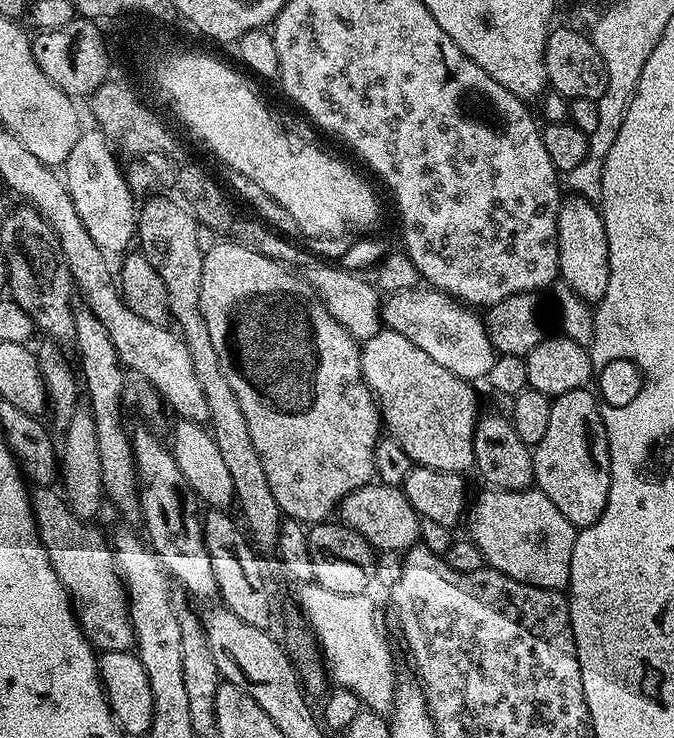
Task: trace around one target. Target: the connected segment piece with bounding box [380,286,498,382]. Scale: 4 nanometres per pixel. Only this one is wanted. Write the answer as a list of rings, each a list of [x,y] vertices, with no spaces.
[[[417,286],[391,293],[383,301],[380,318],[383,327],[398,330],[398,334],[410,338],[414,346],[426,350],[426,354],[430,354],[438,366],[446,366],[446,370],[466,381],[483,381],[496,361],[498,353],[488,337],[484,316],[477,309],[461,304],[454,297],[431,286]]]

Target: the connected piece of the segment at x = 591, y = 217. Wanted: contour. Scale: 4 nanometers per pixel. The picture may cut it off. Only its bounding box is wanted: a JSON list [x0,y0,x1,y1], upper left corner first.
[558,194,610,305]

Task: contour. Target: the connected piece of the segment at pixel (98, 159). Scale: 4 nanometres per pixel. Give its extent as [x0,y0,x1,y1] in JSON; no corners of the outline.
[62,130,138,254]

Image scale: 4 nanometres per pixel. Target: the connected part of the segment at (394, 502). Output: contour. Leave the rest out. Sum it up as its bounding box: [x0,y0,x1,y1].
[338,482,422,553]

